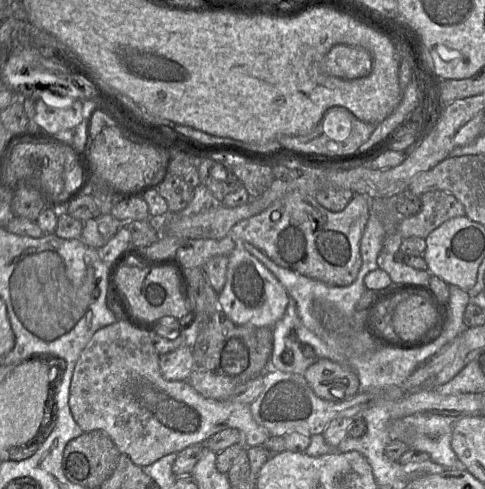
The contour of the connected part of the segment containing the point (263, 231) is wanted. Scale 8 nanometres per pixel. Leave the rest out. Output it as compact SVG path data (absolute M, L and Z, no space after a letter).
M293 191L276 200L263 212L236 223L230 232L235 241L247 241L261 250L277 265L329 286L349 286L357 278L362 265L360 242L369 218L369 198L354 194L340 212L331 212L319 204L313 195Z

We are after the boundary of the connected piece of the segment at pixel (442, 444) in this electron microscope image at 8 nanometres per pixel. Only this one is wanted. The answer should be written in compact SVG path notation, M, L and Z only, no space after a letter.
M415 413L403 418L415 427L411 448L427 452L430 459L446 469L465 470L451 447L452 432L457 417L439 413Z

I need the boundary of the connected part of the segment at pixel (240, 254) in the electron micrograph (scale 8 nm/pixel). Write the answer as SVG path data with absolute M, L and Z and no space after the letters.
M240 243L228 256L226 282L218 294L220 309L234 323L273 328L289 303L286 289L278 279Z

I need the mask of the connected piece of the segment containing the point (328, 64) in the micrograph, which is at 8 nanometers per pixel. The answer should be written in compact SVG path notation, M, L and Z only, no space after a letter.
M338 44L323 58L323 71L345 80L367 76L372 70L372 57L361 46Z

